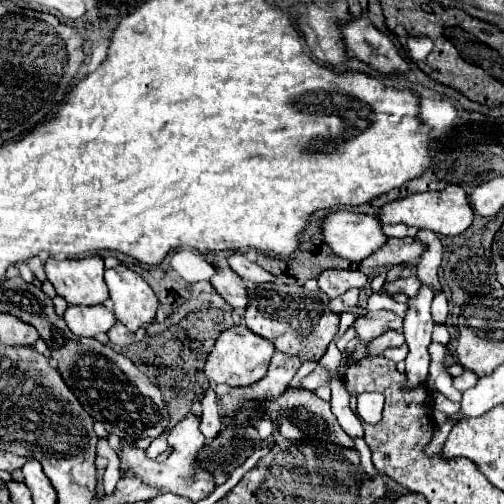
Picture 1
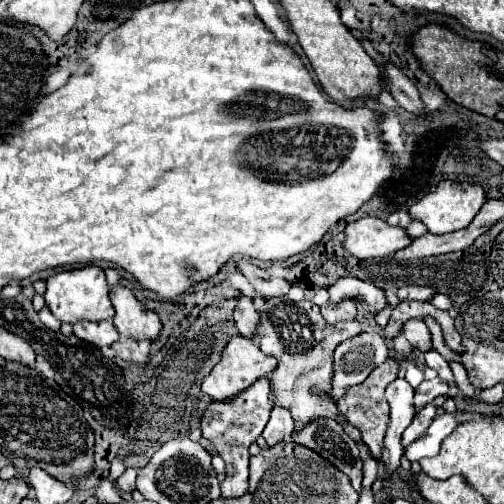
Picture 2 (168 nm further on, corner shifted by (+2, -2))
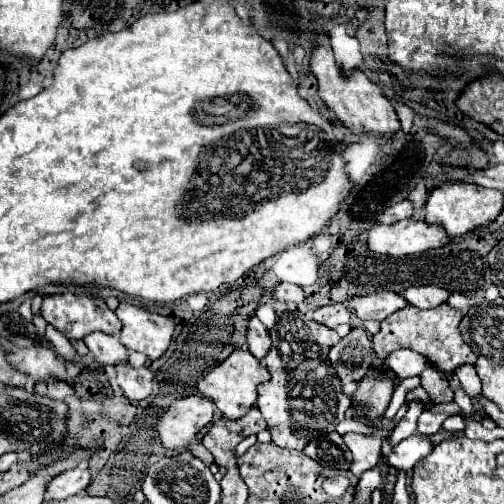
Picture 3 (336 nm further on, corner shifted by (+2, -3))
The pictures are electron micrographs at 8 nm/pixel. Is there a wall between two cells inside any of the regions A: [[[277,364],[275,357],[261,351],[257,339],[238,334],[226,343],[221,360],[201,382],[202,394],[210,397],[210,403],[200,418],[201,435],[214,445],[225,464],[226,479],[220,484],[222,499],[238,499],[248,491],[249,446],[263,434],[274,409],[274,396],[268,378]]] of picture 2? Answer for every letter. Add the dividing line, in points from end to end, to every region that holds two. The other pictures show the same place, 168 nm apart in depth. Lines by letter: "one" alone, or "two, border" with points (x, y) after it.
A: two, border (267, 378), (259, 378), (252, 385), (246, 387), (229, 400), (210, 400)

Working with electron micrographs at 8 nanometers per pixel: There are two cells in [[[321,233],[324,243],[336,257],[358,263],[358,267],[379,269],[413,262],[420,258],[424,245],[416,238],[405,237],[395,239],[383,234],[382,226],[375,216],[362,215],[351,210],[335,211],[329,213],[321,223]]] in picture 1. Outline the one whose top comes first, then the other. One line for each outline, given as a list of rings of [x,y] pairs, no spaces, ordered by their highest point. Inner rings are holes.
[[[351,210],[329,213],[321,223],[324,243],[336,257],[355,263],[370,257],[387,241],[375,216]]]
[[[405,237],[403,239],[387,238],[380,249],[371,253],[370,257],[359,262],[358,267],[367,269],[379,269],[413,262],[420,258],[424,251],[424,245],[416,238]]]

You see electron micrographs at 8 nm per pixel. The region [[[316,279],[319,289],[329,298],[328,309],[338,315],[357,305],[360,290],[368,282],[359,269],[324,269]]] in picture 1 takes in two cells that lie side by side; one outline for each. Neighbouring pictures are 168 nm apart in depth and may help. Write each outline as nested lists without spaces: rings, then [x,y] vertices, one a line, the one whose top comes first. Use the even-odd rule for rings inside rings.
[[[324,269],[316,279],[319,289],[329,299],[340,297],[348,289],[359,288],[361,290],[368,282],[367,275],[359,269]]]
[[[359,288],[348,289],[340,297],[328,300],[328,309],[332,313],[341,314],[350,311],[354,305],[357,305],[359,299]]]

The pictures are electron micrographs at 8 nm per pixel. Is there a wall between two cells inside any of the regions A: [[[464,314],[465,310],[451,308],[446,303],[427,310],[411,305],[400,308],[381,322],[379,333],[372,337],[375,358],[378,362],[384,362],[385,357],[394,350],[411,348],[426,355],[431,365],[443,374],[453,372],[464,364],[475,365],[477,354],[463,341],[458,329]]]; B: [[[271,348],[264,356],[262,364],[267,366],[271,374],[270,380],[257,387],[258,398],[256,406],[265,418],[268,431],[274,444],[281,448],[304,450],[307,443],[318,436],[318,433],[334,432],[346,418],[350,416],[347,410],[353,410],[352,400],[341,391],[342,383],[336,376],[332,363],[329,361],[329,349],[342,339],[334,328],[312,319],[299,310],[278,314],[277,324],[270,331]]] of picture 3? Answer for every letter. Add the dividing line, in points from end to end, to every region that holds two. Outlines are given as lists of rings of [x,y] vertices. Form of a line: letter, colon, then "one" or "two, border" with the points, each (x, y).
A: one
B: one

